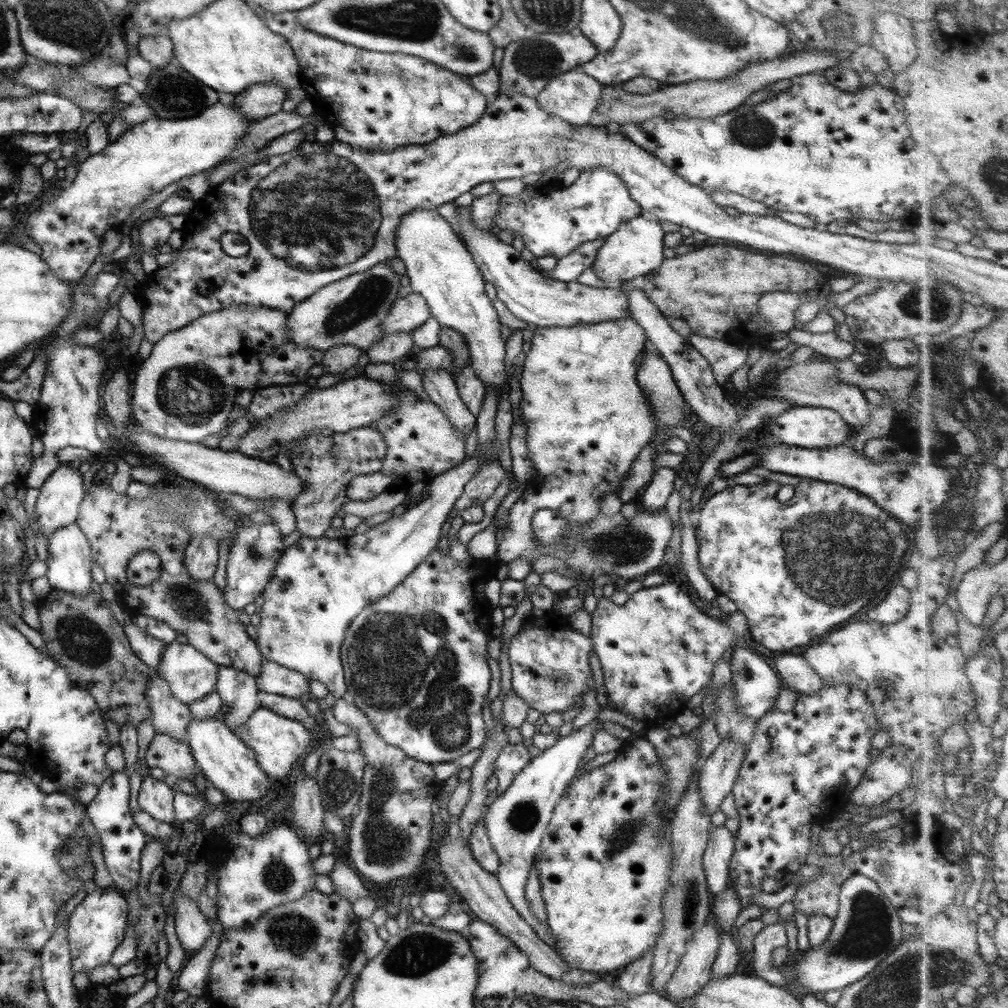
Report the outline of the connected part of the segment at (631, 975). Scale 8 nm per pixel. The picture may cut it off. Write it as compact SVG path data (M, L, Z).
M648 948L646 952L642 952L642 956L638 960L634 960L622 969L618 978L619 987L630 996L651 992L652 963L652 948Z

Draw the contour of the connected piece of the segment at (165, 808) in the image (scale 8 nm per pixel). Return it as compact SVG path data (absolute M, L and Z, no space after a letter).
M147 776L141 782L138 804L154 819L170 823L175 820L175 793L169 781L164 782Z

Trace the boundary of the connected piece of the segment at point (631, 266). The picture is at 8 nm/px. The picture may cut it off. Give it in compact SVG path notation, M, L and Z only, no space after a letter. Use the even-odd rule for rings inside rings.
M645 213L640 214L624 221L616 232L605 239L604 245L596 256L596 261L592 264L593 270L605 282L605 286L613 287L622 281L647 275L663 263L665 232L658 221Z

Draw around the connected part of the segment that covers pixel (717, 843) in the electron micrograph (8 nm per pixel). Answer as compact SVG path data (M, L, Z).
M724 825L711 828L703 856L708 892L718 895L728 884L729 866L735 849L735 837Z

